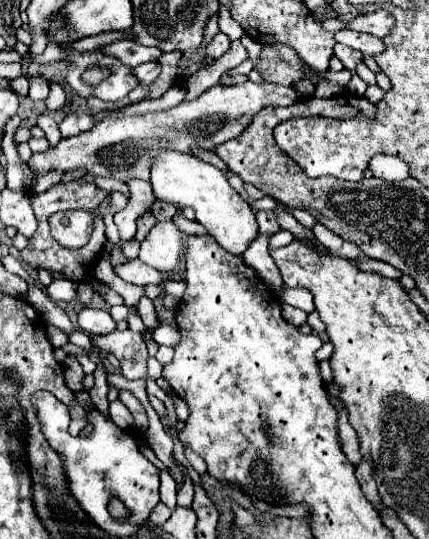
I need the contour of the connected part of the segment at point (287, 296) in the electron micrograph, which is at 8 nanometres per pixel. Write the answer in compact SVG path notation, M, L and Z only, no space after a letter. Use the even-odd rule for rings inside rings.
M284 288L280 292L280 302L290 304L294 308L300 308L304 312L314 310L314 298L312 298L312 294L308 294L306 288Z

